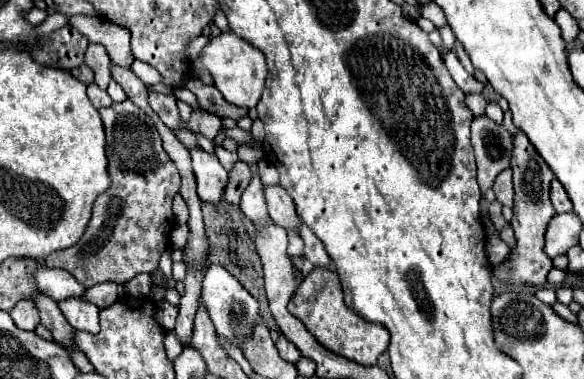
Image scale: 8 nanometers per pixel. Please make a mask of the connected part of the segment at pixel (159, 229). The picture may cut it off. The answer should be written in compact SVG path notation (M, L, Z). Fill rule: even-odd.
M124 100L98 112L106 128L112 186L96 198L92 220L78 244L46 256L48 268L68 270L86 288L100 282L124 284L140 272L158 268L158 260L168 248L168 232L174 226L172 198L180 190L180 174L164 154L156 126L134 102Z

